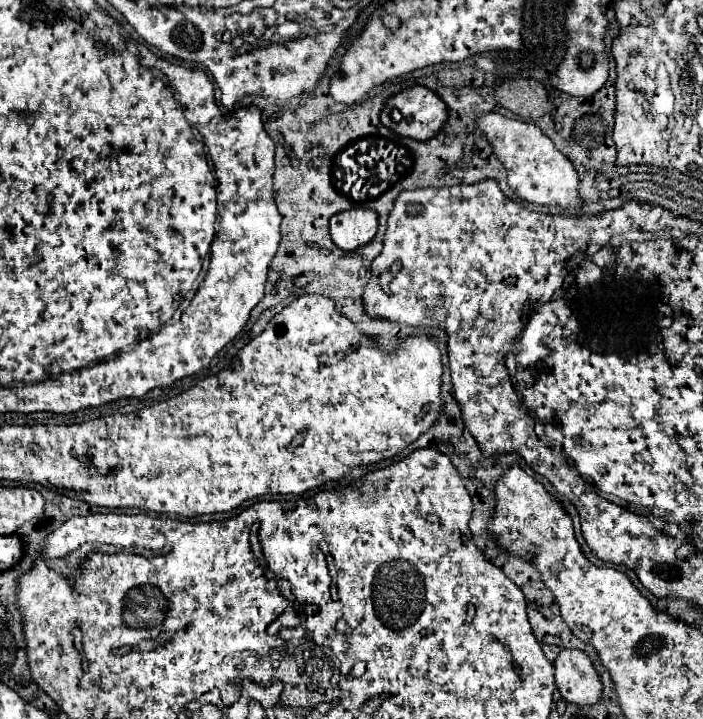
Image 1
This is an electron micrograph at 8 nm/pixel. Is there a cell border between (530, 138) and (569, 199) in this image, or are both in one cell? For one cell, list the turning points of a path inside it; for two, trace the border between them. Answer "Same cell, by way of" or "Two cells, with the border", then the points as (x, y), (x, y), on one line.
Same cell, by way of (545, 171)

